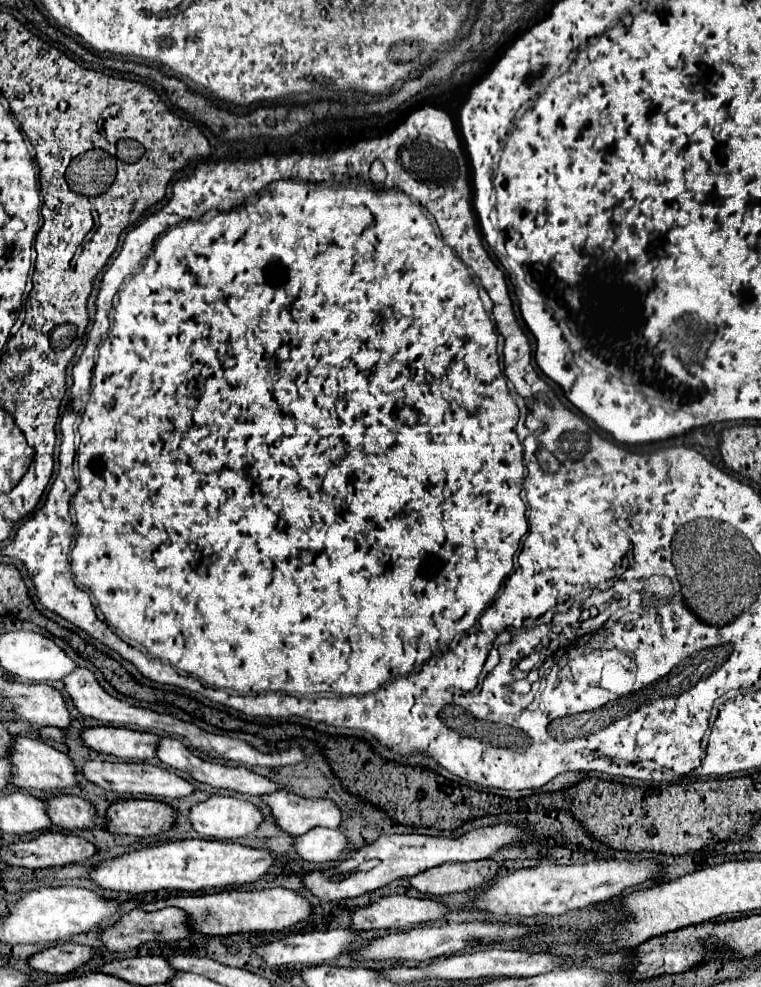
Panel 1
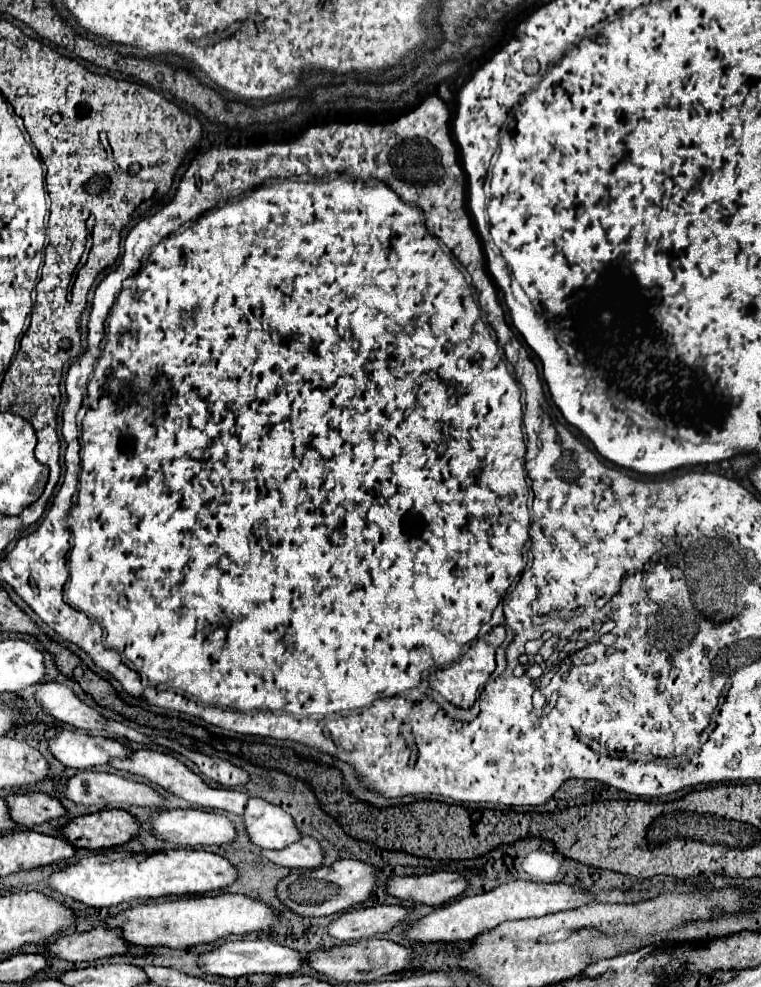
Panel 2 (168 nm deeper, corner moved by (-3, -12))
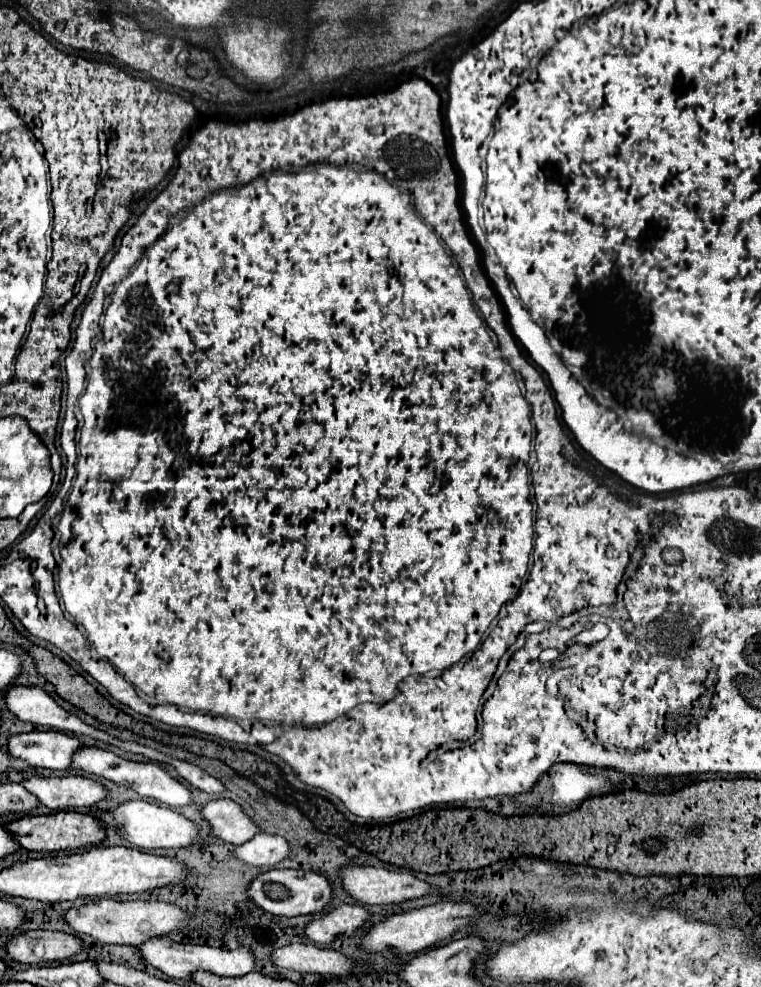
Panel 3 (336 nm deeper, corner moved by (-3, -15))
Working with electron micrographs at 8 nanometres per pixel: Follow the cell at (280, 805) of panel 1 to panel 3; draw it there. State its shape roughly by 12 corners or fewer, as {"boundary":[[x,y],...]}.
{"boundary":[[230,799],[200,807],[212,835],[242,845],[260,829]]}

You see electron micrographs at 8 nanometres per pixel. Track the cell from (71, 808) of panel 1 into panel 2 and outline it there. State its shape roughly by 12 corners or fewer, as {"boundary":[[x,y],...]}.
{"boundary":[[10,794],[12,820],[24,828],[66,816],[58,798]]}

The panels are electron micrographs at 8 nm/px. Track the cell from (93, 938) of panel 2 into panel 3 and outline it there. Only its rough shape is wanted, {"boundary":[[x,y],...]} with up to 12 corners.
{"boundary":[[28,931],[4,943],[12,961],[40,965],[82,949],[76,935]]}

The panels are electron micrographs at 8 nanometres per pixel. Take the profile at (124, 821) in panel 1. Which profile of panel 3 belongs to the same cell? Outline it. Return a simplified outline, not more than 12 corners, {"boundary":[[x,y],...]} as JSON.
{"boundary":[[84,813],[4,823],[26,851],[78,849],[104,839]]}

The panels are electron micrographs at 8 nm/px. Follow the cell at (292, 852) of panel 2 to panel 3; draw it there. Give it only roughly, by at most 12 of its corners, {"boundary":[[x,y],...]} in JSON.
{"boundary":[[258,833],[234,849],[252,867],[270,869],[286,857],[284,837]]}

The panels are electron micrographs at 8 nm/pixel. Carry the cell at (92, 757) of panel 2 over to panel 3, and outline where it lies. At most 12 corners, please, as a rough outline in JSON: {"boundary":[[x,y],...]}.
{"boundary":[[62,731],[16,733],[8,753],[32,767],[68,769],[82,743]]}

